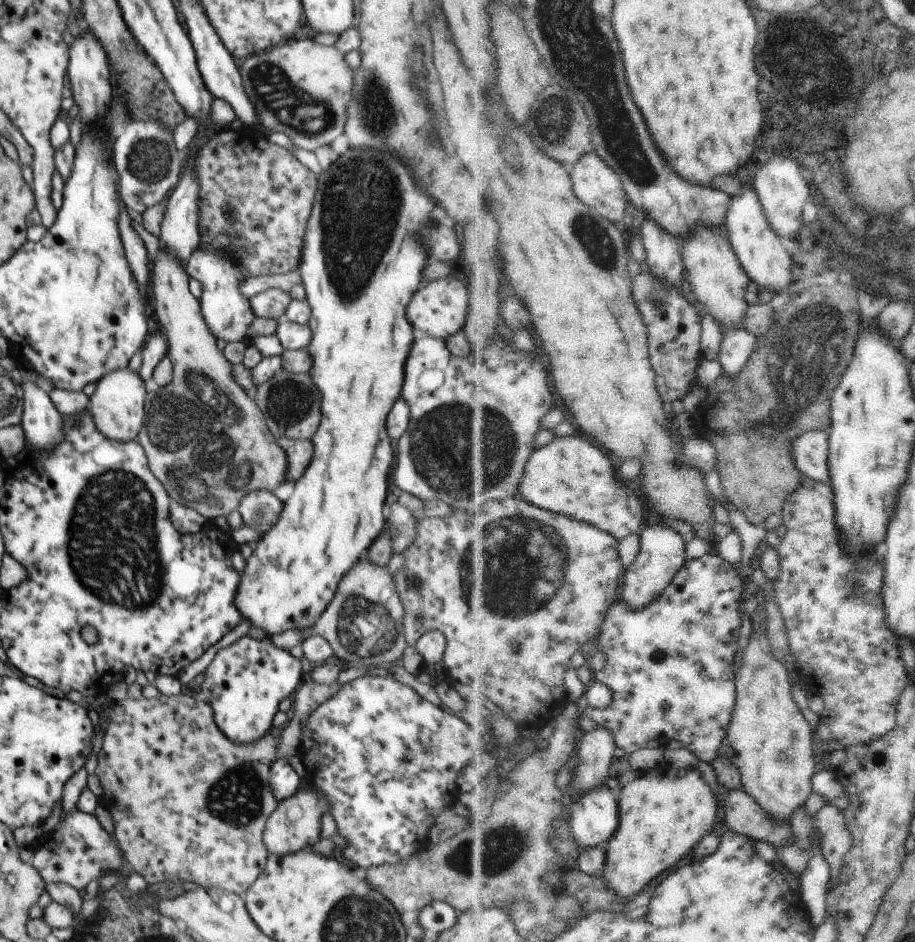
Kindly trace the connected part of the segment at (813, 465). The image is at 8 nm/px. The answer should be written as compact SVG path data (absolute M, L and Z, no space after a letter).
M822 428L806 431L792 444L793 456L798 469L810 479L832 485L830 466L831 433Z

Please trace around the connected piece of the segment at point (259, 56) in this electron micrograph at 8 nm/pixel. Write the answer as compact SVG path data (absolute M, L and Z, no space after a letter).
M312 39L296 40L276 45L274 48L254 53L239 62L244 90L256 112L258 122L252 126L256 135L271 132L285 134L294 146L314 152L320 146L332 144L344 132L346 126L346 108L352 100L354 72L342 52L335 46L322 46Z

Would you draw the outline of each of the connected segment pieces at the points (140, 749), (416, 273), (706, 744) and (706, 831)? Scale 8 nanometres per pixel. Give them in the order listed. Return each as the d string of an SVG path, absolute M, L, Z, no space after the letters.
M183 693L176 696L160 694L150 699L142 697L140 700L126 697L125 700L115 702L114 706L106 711L108 712L108 728L105 730L102 749L97 755L98 766L96 766L95 774L103 788L100 804L107 807L112 815L114 838L120 844L120 850L124 852L126 863L132 866L134 872L140 874L149 886L169 885L172 882L181 881L185 885L234 892L238 895L246 892L258 880L268 858L267 848L263 841L263 830L268 818L278 806L277 798L270 788L270 769L277 759L279 732L274 730L256 742L239 747L216 726L212 707L208 703Z
M350 148L348 152L342 153L340 158L335 157L333 163L326 170L323 170L317 178L318 188L316 188L312 212L308 219L302 258L300 258L300 276L302 276L302 284L306 293L305 299L311 308L308 325L312 331L312 338L307 349L308 354L312 354L312 358L314 358L314 366L309 373L312 374L316 386L322 392L322 424L320 424L316 436L312 438L314 458L312 458L310 466L306 468L304 476L294 484L292 495L284 501L284 508L276 524L268 532L263 533L259 539L256 549L253 550L246 562L244 572L240 573L240 588L236 593L236 608L242 614L242 619L250 620L253 626L262 628L269 636L288 632L288 630L310 630L324 610L328 608L328 604L334 600L336 590L338 590L338 582L344 576L344 572L360 558L360 554L372 544L372 540L384 528L382 506L384 506L384 498L386 498L388 470L390 470L390 464L394 458L392 442L384 430L386 428L386 412L390 412L392 404L396 402L396 398L400 396L400 390L402 390L404 360L408 358L408 348L412 346L412 340L414 340L412 326L406 320L406 306L408 306L412 294L416 292L416 288L420 286L422 270L424 270L426 260L428 260L428 252L426 252L424 244L420 244L416 240L420 238L418 236L420 230L426 228L434 220L432 212L436 208L436 200L416 186L414 176L410 174L408 166L402 160L396 160L396 156L392 156L390 152L380 152L380 150L372 150L372 148Z
M713 551L698 560L688 561L682 572L680 572L679 576L676 576L672 585L667 589L667 592L664 592L664 595L651 606L634 611L624 598L621 598L613 606L607 620L603 623L598 645L599 650L609 657L609 664L604 671L596 673L595 681L610 686L615 698L613 704L610 704L606 709L594 709L586 706L583 715L596 721L599 726L611 729L617 737L618 747L626 751L627 758L646 748L666 748L674 740L680 741L688 749L691 749L703 762L713 764L719 758L720 748L723 746L724 740L727 740L739 699L739 677L737 676L738 672L734 670L734 664L736 664L736 654L740 653L740 636L742 636L740 602L746 589L745 586L746 580L740 575L740 572L726 558L722 558L717 552Z
M662 768L652 770L638 776L636 780L623 788L621 794L621 816L623 818L620 831L609 844L609 858L604 878L610 889L621 900L628 901L637 897L662 872L676 866L712 833L716 826L716 818L720 812L721 801L716 792L704 780L700 770L690 770L687 774L682 772L679 776L676 768L662 772Z

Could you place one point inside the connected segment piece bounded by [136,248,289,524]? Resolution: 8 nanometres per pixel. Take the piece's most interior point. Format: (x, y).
(207, 442)

